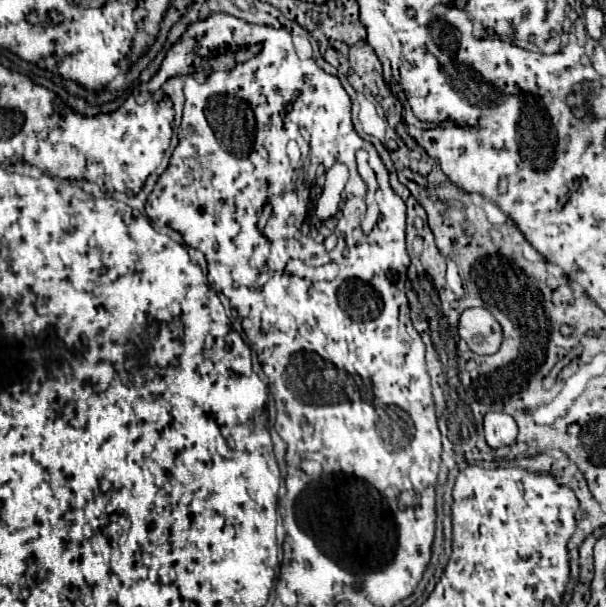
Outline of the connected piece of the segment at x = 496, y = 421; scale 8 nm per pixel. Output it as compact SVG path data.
M486 413L484 433L486 433L486 443L492 449L498 449L510 445L516 439L518 427L516 421L506 413Z

